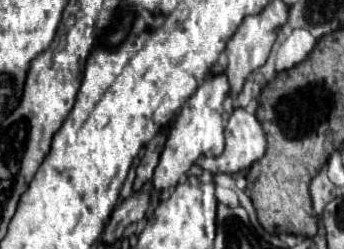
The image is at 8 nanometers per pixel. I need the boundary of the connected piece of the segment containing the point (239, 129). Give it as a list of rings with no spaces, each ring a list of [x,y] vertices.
[[[235,109],[225,127],[225,151],[216,158],[218,171],[237,173],[265,155],[266,136],[255,115]]]

